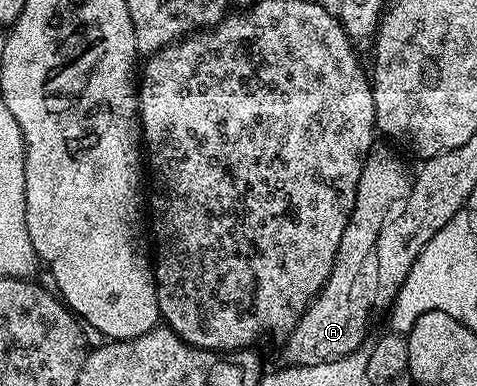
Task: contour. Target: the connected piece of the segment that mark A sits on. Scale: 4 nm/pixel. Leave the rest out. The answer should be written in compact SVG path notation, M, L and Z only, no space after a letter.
M374 142L359 177L355 208L348 217L347 228L336 251L335 265L323 290L301 315L296 328L284 342L286 364L306 367L345 359L362 348L369 315L378 304L379 261L375 245L387 219L403 213L413 188L412 174L390 144Z

